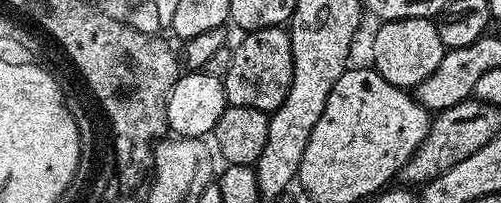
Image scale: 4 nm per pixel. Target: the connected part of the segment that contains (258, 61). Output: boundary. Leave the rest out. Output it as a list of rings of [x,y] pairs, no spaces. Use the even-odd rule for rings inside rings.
[[[280,26],[250,30],[238,46],[232,47],[231,68],[224,76],[225,100],[230,106],[259,108],[266,112],[278,110],[291,92],[293,53],[289,30]]]

